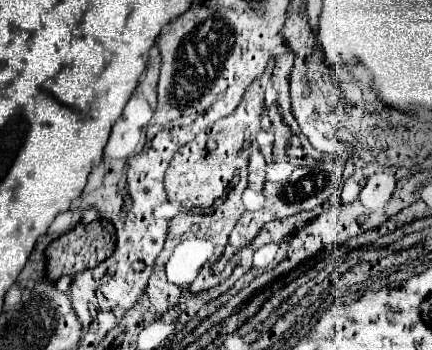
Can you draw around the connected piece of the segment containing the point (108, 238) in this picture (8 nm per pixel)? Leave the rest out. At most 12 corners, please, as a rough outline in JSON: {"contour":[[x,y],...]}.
{"contour":[[105,219],[61,235],[45,249],[45,277],[97,267],[113,253]]}

